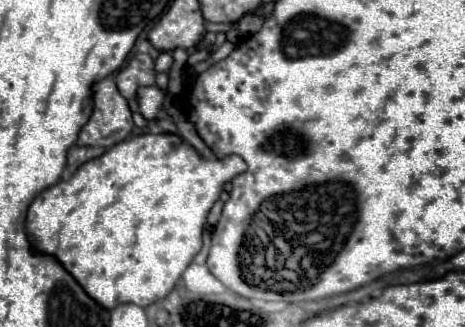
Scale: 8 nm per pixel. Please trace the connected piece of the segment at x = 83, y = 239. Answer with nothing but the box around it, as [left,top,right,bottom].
[26,132,246,308]

